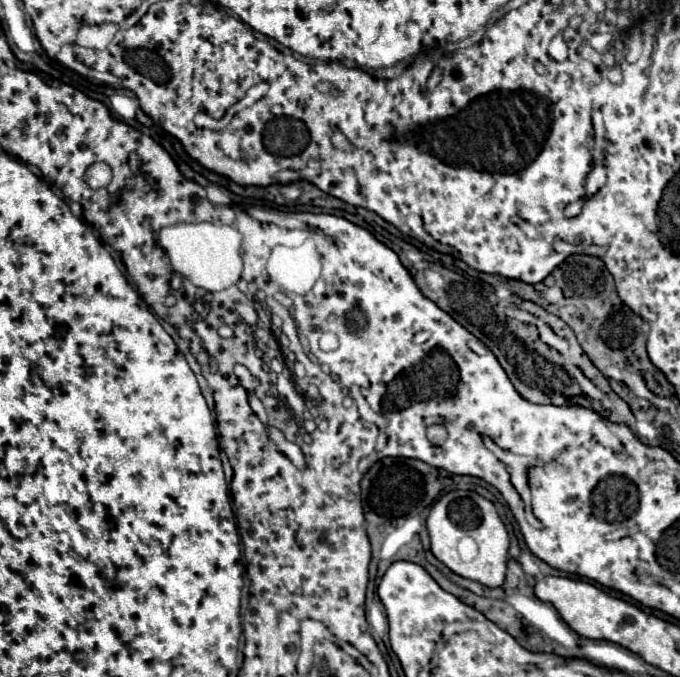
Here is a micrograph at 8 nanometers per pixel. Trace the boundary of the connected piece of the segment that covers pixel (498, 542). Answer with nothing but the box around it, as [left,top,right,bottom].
[427,491,509,587]

